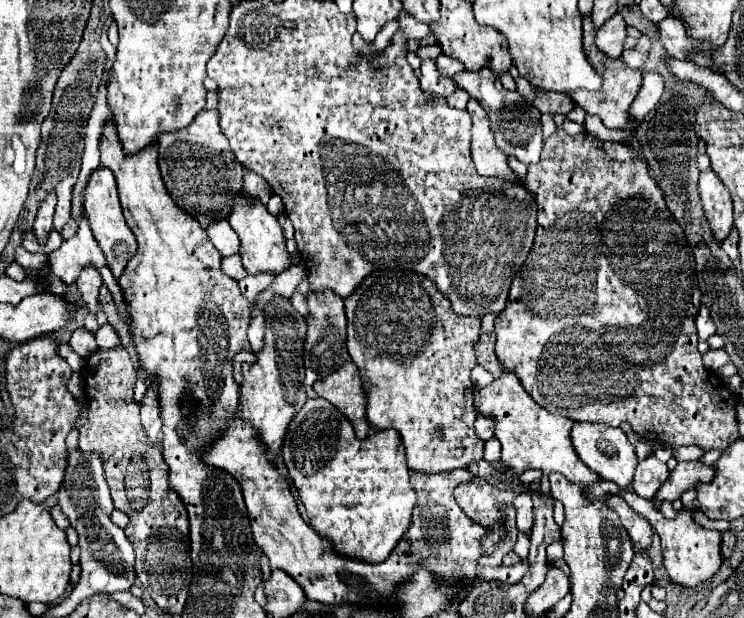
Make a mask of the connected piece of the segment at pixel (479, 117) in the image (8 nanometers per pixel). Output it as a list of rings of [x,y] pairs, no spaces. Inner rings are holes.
[[[471,98],[466,107],[472,120],[472,160],[482,176],[500,178],[512,184],[520,182],[520,176],[508,166],[506,154],[496,146],[489,118],[478,101]]]

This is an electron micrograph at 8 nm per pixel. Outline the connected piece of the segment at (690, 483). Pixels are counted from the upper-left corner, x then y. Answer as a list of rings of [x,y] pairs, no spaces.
[[[678,462],[678,466],[670,472],[668,480],[660,486],[660,492],[654,496],[654,508],[660,502],[678,500],[688,488],[694,488],[698,482],[710,482],[714,476],[714,466],[704,466],[696,462]]]

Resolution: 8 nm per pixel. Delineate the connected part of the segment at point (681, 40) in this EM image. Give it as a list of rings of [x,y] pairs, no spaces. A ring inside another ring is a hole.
[[[674,16],[664,18],[656,26],[660,32],[660,40],[664,42],[664,48],[668,50],[670,56],[674,56],[678,60],[686,60],[686,52],[696,52],[698,42],[686,36],[684,24],[680,20],[676,20]]]

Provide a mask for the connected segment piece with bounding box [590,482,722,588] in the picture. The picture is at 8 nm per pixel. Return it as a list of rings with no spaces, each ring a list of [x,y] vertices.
[[[598,482],[598,484],[594,484],[594,490],[590,494],[596,500],[604,500],[604,496],[608,496],[608,494],[622,496],[626,500],[626,504],[630,504],[634,508],[634,512],[638,512],[640,516],[646,516],[646,520],[656,528],[656,532],[662,540],[664,568],[666,568],[666,572],[668,572],[668,576],[674,584],[684,586],[684,588],[696,588],[698,584],[710,580],[718,572],[718,568],[722,564],[722,552],[720,552],[722,536],[716,530],[706,530],[706,528],[698,526],[692,520],[692,514],[690,514],[692,510],[690,508],[682,508],[674,520],[664,520],[664,516],[660,512],[652,512],[652,502],[636,496],[636,492],[630,486],[626,490],[620,490],[614,484]]]

